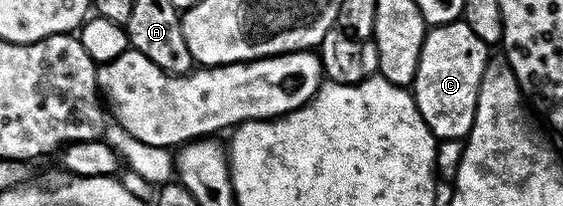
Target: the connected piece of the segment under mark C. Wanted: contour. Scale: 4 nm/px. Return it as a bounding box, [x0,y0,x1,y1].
[414,19,489,141]

